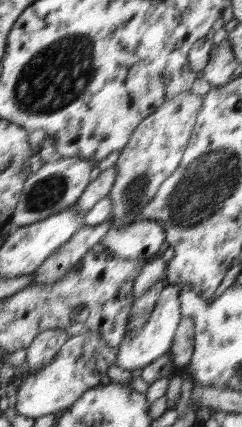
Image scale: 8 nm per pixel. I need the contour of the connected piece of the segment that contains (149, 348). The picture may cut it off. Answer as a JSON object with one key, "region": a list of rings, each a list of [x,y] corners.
{"region":[[[168,284],[159,294],[156,306],[146,324],[136,334],[127,336],[119,344],[117,365],[120,368],[137,374],[139,370],[171,350],[172,340],[175,340],[174,334],[177,334],[176,326],[181,324],[180,318],[183,317],[180,314],[180,301],[178,300],[178,286]]]}

